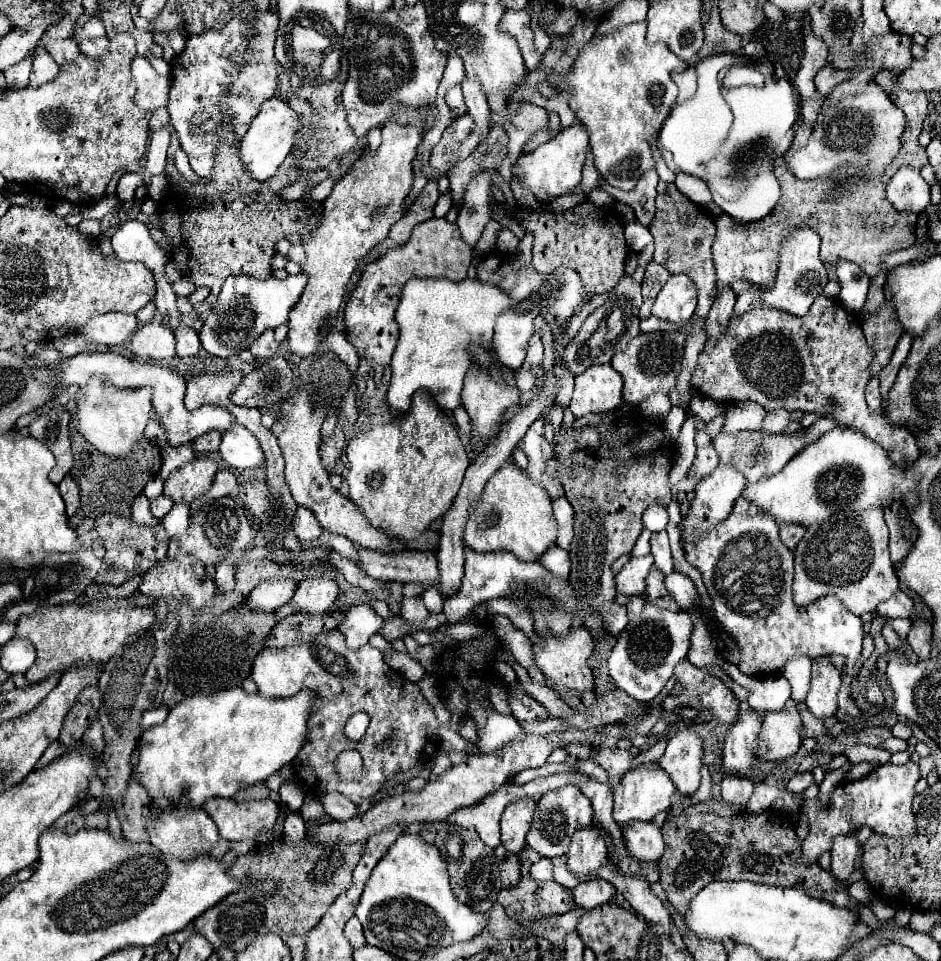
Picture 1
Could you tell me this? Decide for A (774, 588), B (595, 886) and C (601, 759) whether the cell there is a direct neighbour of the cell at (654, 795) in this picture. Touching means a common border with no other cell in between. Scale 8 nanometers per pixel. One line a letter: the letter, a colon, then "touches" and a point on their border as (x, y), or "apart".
A: apart
B: apart
C: touches (631, 770)

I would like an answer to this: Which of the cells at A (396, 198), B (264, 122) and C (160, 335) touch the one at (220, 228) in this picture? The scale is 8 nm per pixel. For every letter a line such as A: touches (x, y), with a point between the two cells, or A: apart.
A: touches (319, 219)
B: touches (250, 173)
C: apart

